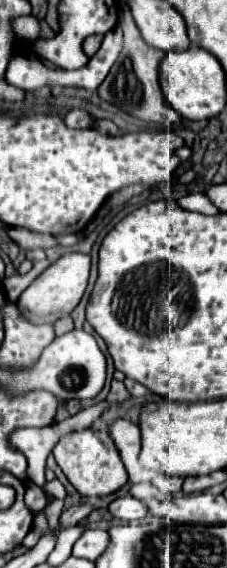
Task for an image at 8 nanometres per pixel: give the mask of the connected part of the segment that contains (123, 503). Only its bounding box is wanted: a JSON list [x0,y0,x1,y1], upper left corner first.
[109,496,147,520]

